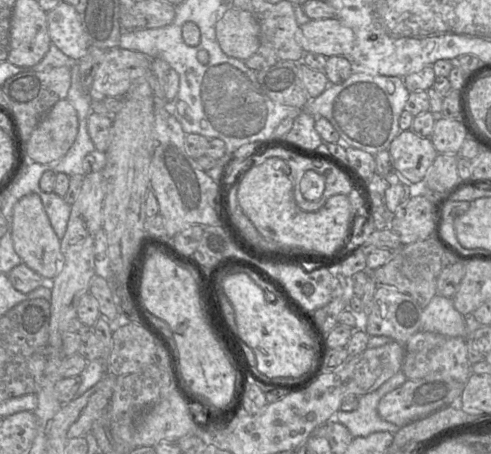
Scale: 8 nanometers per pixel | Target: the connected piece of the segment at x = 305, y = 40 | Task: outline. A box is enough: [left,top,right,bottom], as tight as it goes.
[298,17,355,58]

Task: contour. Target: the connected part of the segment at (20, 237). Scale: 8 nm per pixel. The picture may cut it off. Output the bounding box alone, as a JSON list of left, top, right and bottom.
[12,193,62,279]

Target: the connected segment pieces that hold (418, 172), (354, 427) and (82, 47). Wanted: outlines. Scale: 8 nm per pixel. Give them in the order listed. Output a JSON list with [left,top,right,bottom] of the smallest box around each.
[[388,129,438,186],[332,371,406,438],[47,1,88,60]]

